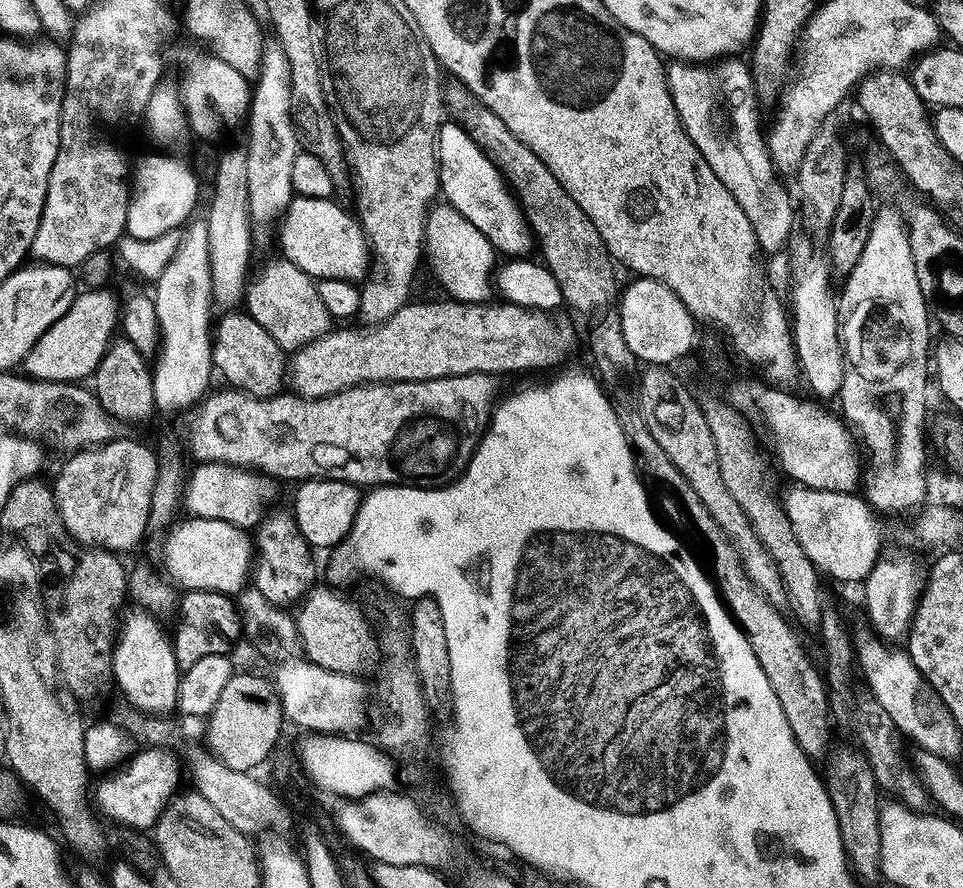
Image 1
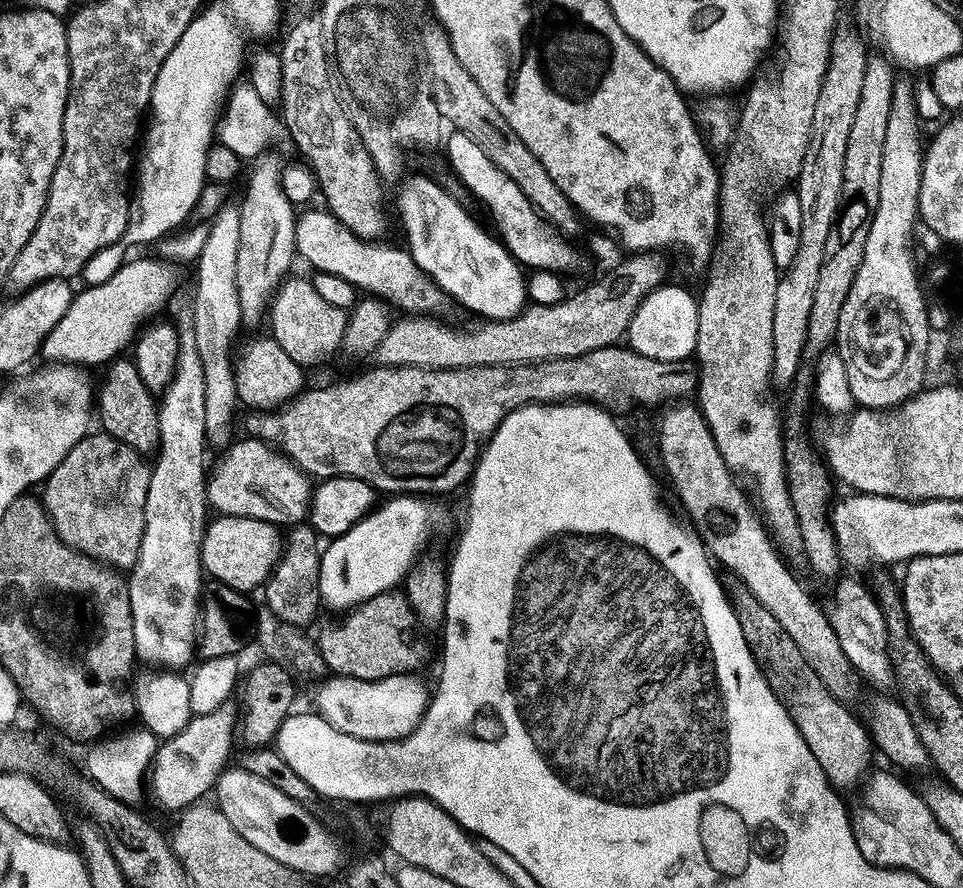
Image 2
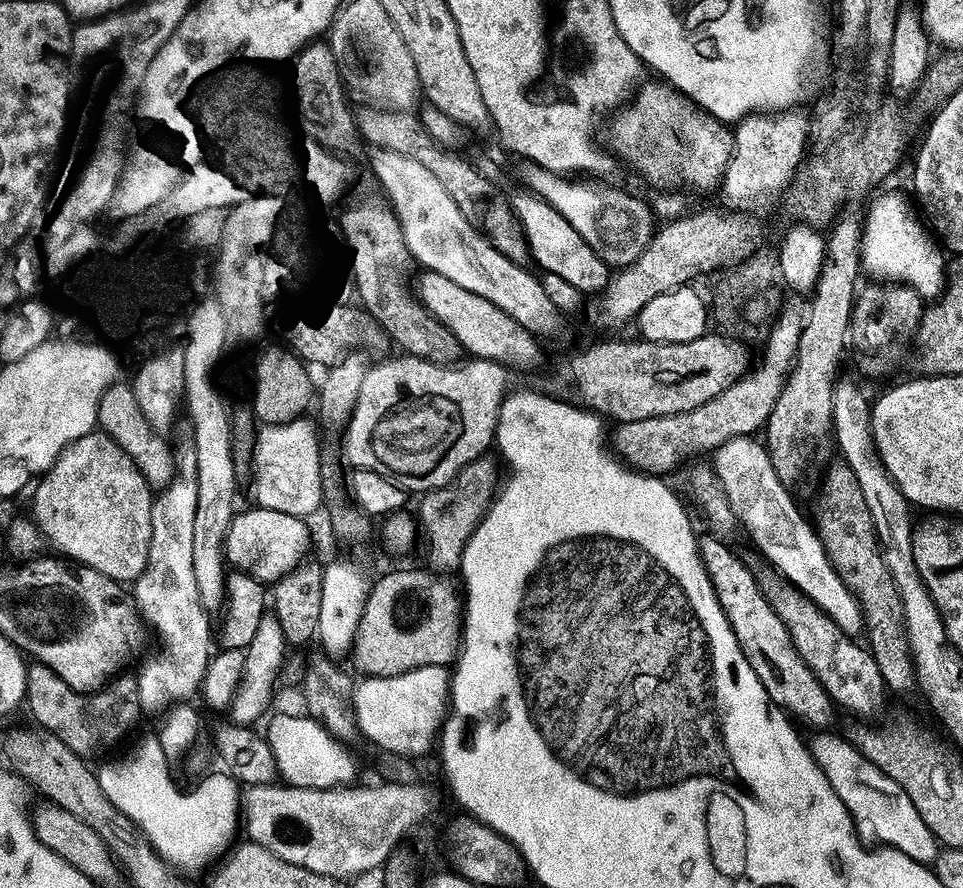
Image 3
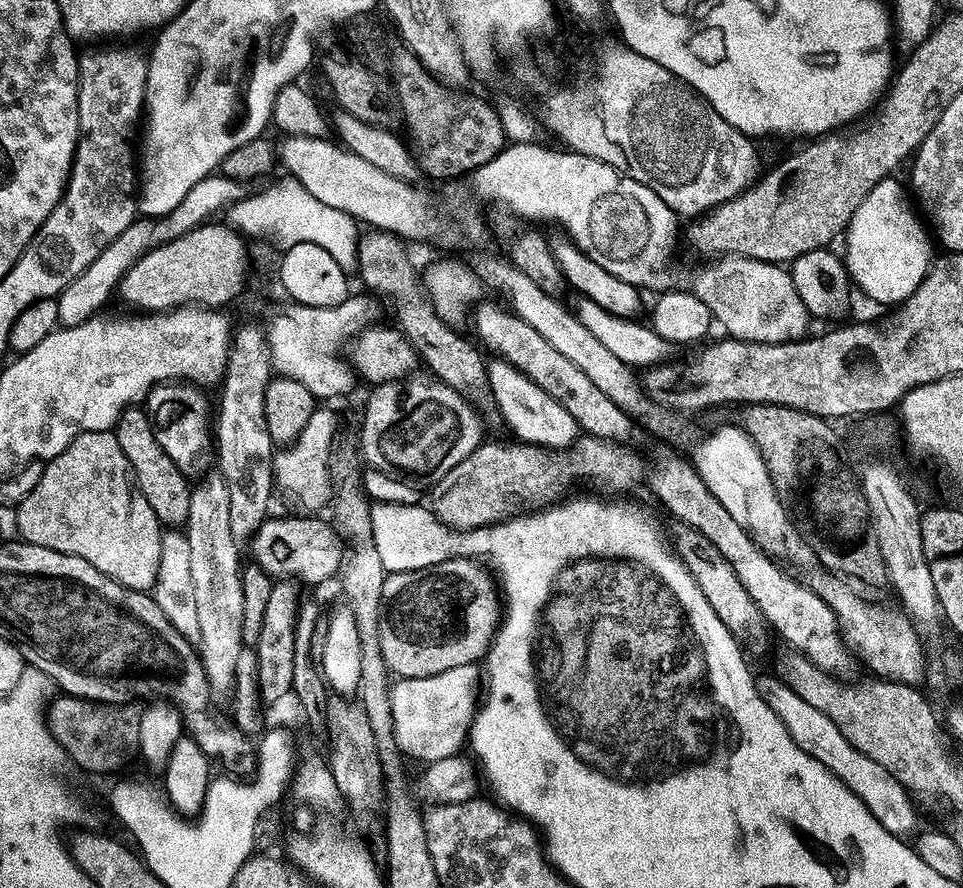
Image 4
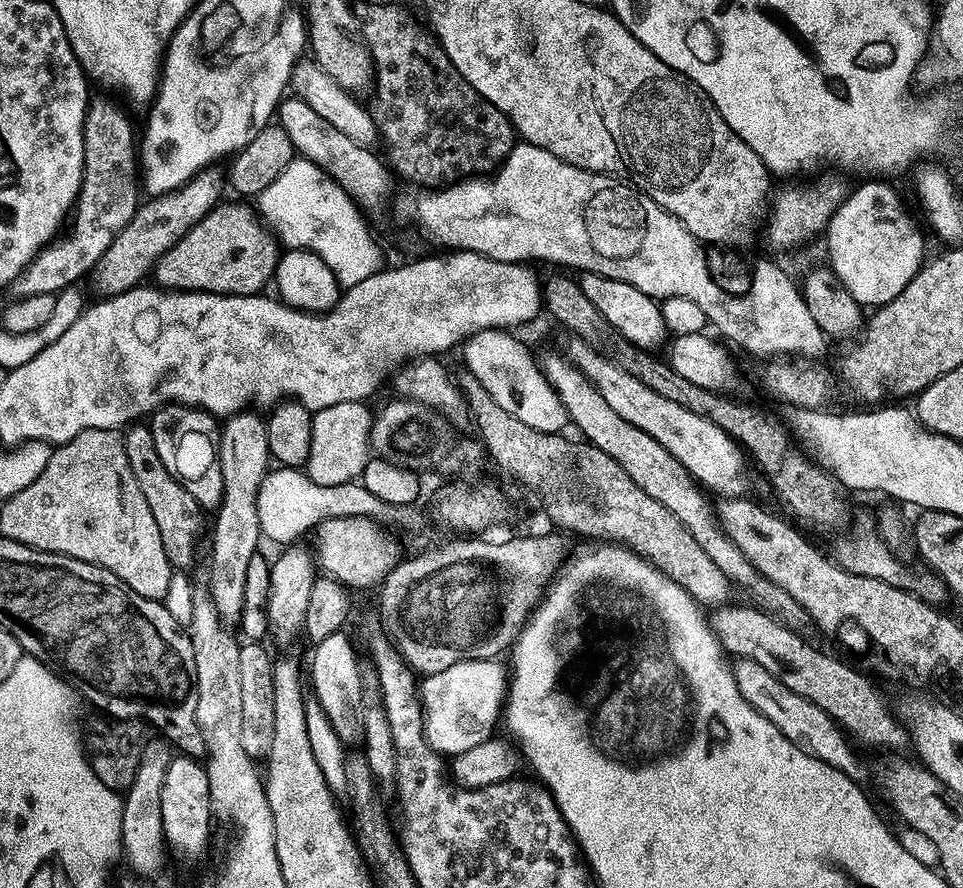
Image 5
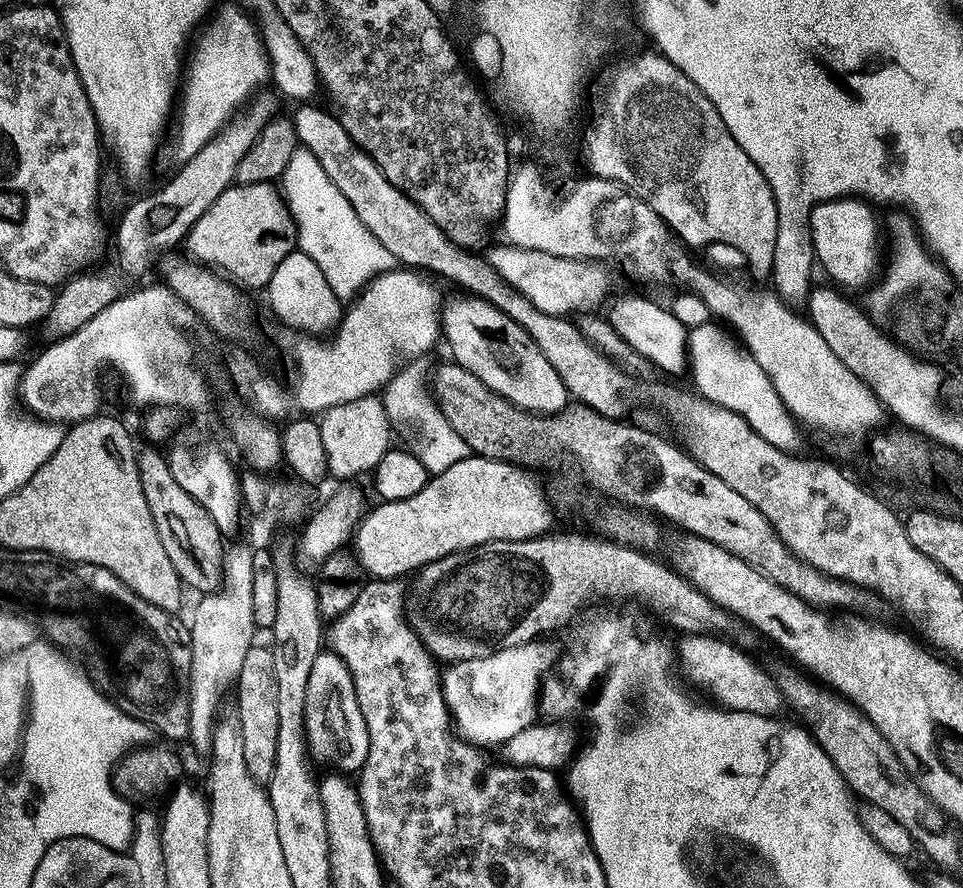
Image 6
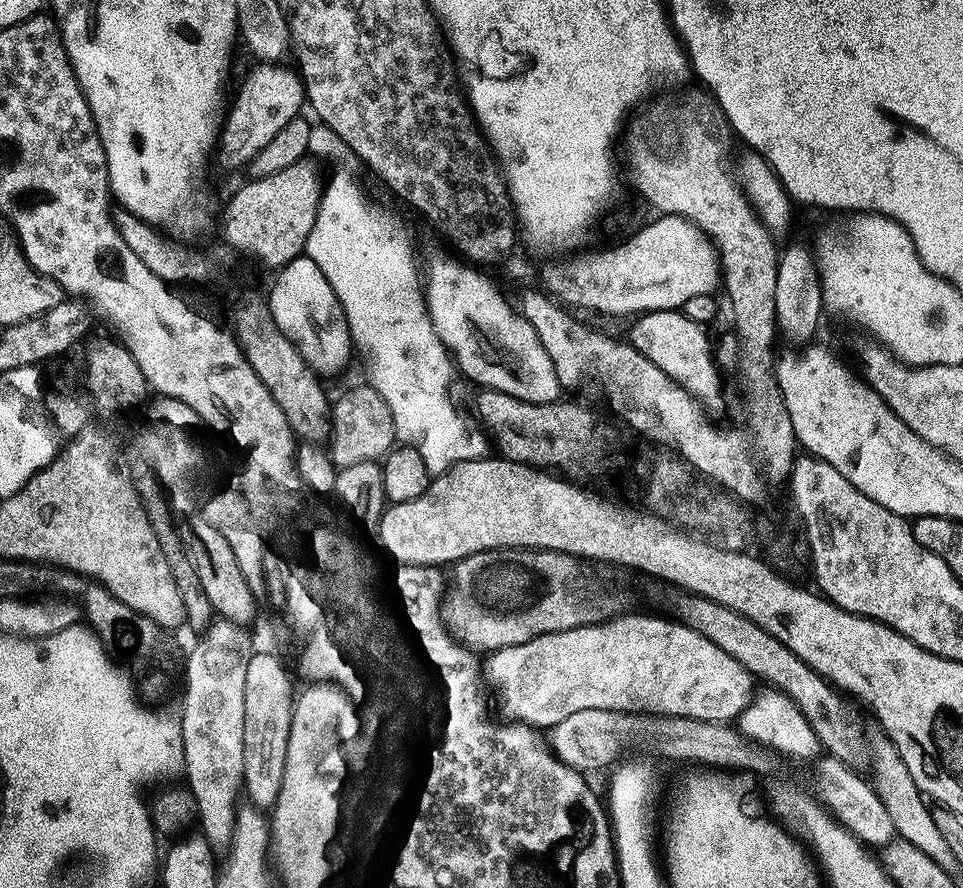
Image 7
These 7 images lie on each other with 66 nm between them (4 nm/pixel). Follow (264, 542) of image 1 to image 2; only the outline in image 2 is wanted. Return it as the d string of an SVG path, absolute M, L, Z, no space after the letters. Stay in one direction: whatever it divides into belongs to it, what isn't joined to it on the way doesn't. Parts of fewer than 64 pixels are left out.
M303 522L291 527L284 538L281 557L275 570L264 585L264 604L283 623L296 627L307 627L321 607L318 574L321 572L322 546L319 535L309 523Z

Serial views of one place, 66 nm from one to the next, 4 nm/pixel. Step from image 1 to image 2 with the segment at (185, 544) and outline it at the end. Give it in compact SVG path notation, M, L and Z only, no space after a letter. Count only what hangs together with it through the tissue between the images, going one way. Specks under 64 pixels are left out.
M217 515L216 521L209 523L202 535L200 541L200 562L203 571L213 576L214 581L219 582L233 593L251 594L255 588L259 589L264 586L268 577L275 570L276 564L279 563L282 551L282 532L277 525L268 521L259 521L258 518L238 517Z

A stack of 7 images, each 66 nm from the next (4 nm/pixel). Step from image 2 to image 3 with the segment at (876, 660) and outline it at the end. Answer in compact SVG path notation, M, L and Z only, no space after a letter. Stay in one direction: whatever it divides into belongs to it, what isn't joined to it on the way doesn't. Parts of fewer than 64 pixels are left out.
M735 436L733 440L727 440L721 444L714 453L714 467L716 477L722 482L726 490L726 498L734 510L737 521L748 530L752 535L752 540L756 543L761 554L781 572L787 583L799 590L808 600L813 600L818 607L840 628L847 636L859 637L865 631L866 619L864 610L856 595L844 584L844 579L832 568L830 558L824 549L824 543L817 535L815 527L810 520L800 513L800 508L796 505L796 500L792 497L793 493L778 478L774 466L768 457L768 449L763 443L760 444L752 436Z

